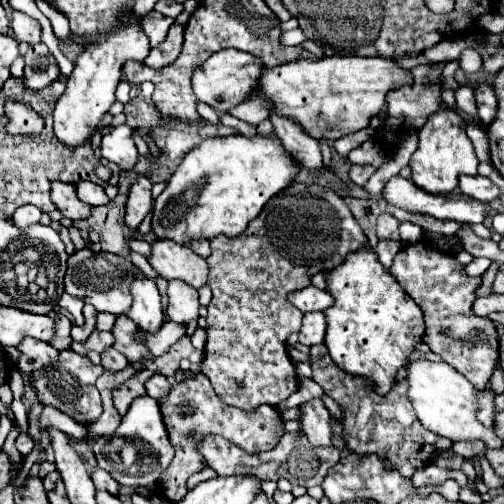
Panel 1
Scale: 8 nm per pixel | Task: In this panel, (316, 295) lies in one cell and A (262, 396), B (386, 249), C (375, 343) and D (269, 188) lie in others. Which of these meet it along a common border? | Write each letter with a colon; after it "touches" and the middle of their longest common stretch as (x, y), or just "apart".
A: touches (292, 303)
B: apart
C: touches (332, 296)
D: apart

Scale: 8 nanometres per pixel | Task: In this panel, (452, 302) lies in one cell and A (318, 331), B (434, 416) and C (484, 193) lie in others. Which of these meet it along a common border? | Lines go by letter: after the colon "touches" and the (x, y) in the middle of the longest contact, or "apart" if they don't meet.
A: apart
B: touches (463, 374)
C: apart

